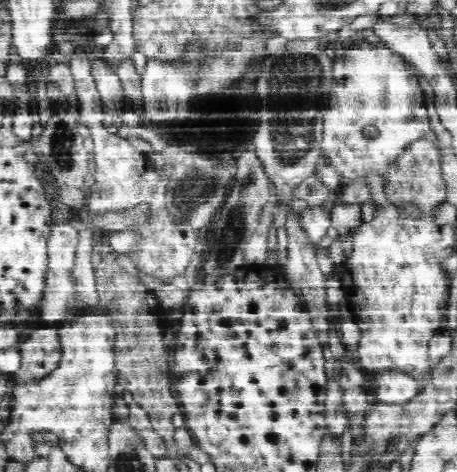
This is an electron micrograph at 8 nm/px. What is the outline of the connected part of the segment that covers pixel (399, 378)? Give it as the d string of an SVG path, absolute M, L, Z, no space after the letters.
M387 372L377 380L377 398L385 404L405 404L421 392L421 382L403 372Z

